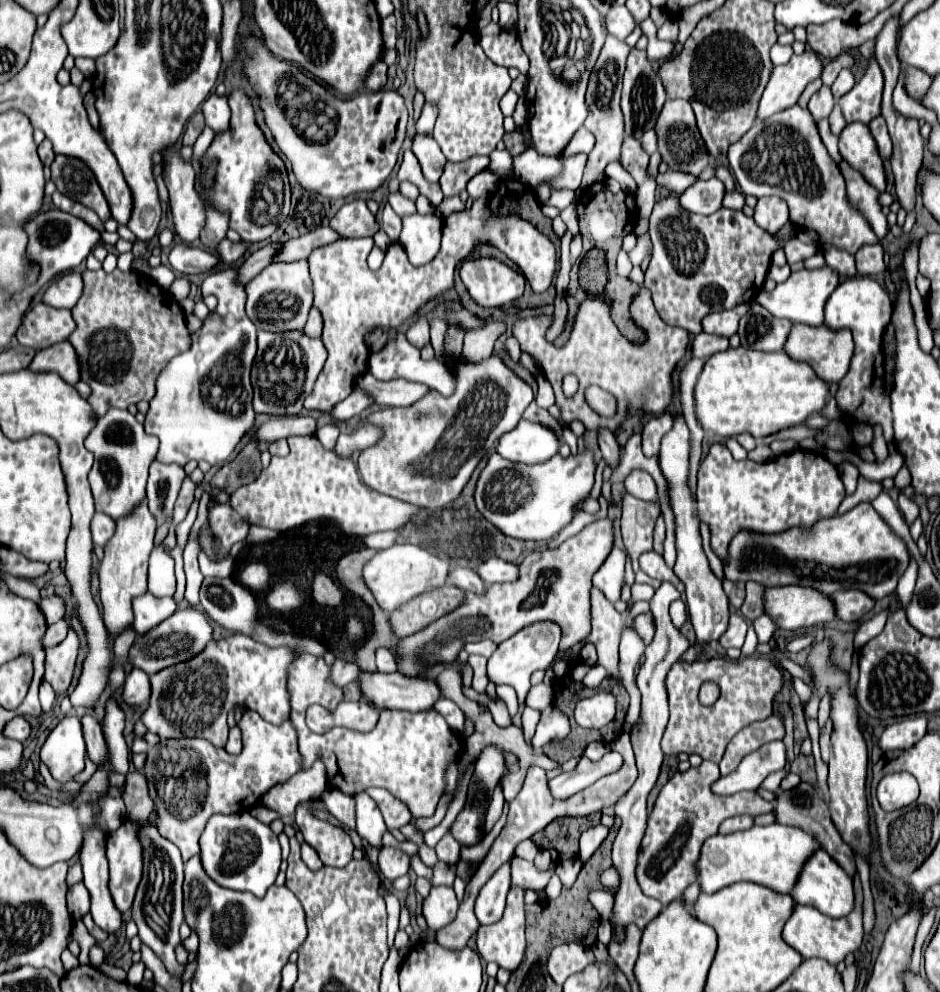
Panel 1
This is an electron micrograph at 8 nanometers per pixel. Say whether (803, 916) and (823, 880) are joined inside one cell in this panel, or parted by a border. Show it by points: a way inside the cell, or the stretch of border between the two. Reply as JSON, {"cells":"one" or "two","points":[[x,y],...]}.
{"cells":"two","points":[[795,904],[815,907],[818,911],[824,913],[824,915],[829,915],[833,918],[848,916],[854,910],[856,901],[853,876]]}

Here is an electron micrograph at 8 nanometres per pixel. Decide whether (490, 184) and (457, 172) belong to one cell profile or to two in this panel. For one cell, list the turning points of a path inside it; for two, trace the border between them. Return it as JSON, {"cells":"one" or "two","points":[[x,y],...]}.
{"cells":"two","points":[[467,188],[468,181],[470,181],[470,179],[472,179],[474,175],[477,175],[478,173],[481,173],[483,170],[486,169]]}

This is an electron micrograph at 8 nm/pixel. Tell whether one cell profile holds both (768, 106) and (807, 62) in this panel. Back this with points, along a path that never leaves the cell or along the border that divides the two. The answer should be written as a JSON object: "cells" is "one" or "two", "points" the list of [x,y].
{"cells":"one","points":[[770,106]]}

